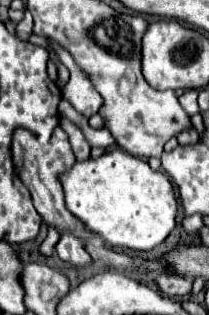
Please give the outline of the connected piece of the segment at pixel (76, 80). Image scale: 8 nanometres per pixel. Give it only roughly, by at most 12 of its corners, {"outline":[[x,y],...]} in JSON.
{"outline":[[48,39],[60,63],[70,69],[62,95],[78,113],[96,115],[102,97],[72,55]]}

